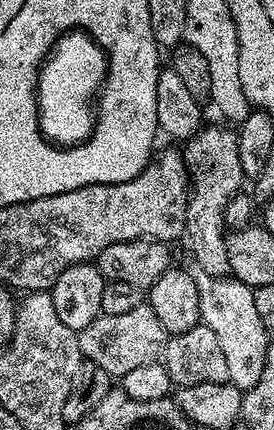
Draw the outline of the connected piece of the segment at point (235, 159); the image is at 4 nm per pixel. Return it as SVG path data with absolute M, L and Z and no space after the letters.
M205 124L183 146L184 166L188 168L188 206L184 220L186 241L192 244L192 253L196 256L199 268L215 277L227 277L232 272L230 259L226 255L226 226L224 212L226 203L236 193L241 192L245 184L244 168L240 162L237 130L227 124Z

